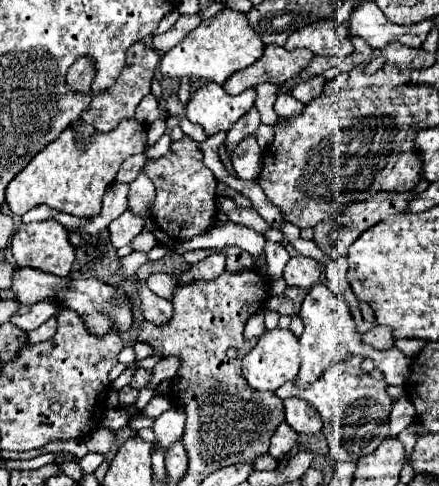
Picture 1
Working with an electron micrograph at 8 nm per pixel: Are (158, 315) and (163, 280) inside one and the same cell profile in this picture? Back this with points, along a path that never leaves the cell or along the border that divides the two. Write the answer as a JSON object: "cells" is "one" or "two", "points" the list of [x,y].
{"cells":"two","points":[[145,282],[148,284],[149,290],[152,290],[155,294],[158,294],[159,296],[166,298],[167,300],[170,300]]}

